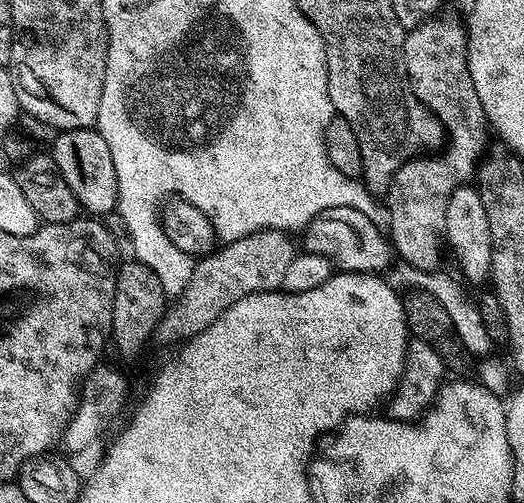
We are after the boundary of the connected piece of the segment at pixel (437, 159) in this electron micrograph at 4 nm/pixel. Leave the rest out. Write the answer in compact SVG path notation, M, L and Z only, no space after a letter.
M442 17L430 18L427 22L420 23L415 30L409 31L402 45L402 55L412 92L438 117L444 131L444 149L441 152L431 153L434 154L431 158L419 156L413 159L412 164L400 167L394 174L394 179L390 182L390 189L384 198L388 218L390 214L388 237L392 243L393 253L397 257L399 254L414 270L437 268L438 238L440 242L446 229L444 216L448 208L448 196L452 196L452 192L456 192L458 186L467 185L475 177L478 163L482 161L484 151L488 146L488 141L486 142L488 123L484 116L484 108L476 96L476 88L472 84L472 76L468 72L466 63L465 25L461 21L458 23L454 18Z

